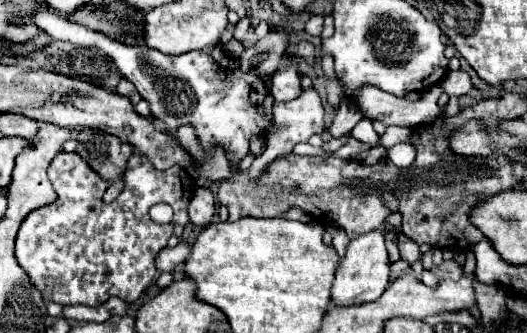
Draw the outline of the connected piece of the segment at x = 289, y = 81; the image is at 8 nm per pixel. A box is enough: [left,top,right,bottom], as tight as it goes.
[270,66,302,102]

